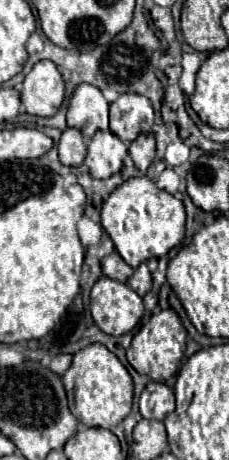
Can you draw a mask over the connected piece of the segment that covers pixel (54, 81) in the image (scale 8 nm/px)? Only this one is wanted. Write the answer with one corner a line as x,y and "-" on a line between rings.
42,60
26,74
20,100
28,114
54,116
64,102
64,82
54,62

